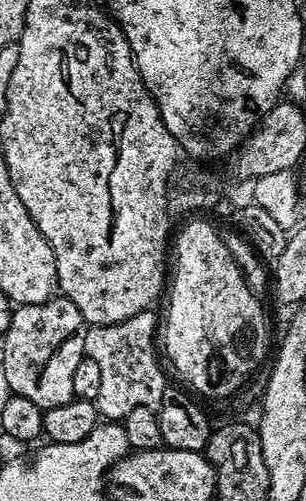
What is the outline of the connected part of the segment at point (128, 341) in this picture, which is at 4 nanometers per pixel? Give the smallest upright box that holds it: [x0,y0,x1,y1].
[81,309,168,421]

